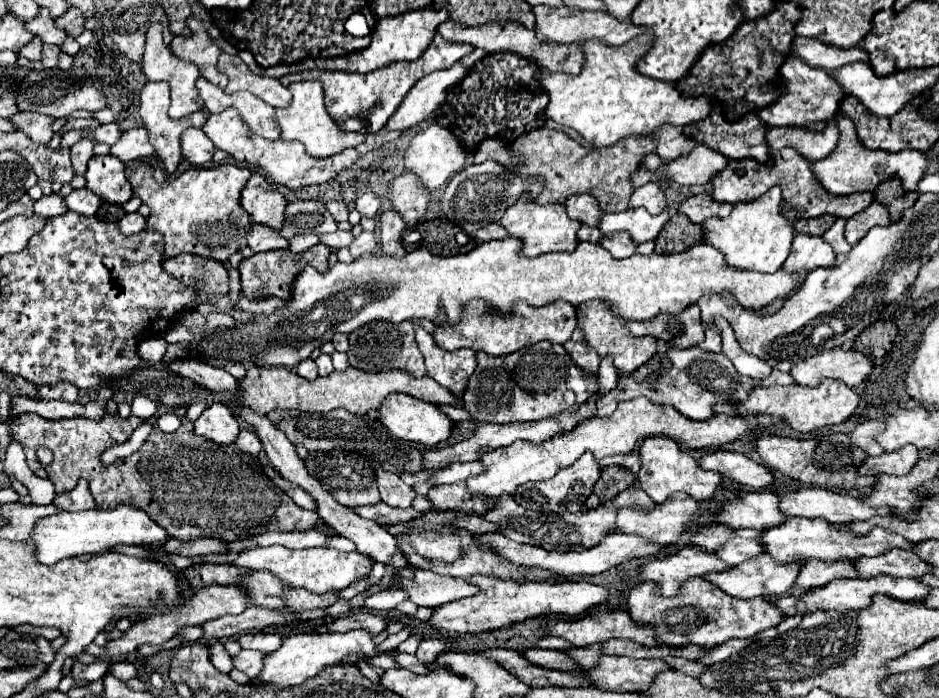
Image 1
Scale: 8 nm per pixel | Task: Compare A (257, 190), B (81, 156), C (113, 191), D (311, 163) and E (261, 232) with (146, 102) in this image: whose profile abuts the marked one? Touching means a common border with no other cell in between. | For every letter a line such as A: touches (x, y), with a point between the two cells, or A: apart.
A: apart
B: apart
C: apart
D: touches (205, 122)
E: apart

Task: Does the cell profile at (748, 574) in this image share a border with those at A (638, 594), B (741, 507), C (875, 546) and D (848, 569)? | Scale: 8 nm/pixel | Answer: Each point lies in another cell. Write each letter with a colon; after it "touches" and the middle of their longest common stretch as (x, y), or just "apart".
A: touches (733, 595)
B: apart
C: touches (782, 562)
D: touches (799, 573)

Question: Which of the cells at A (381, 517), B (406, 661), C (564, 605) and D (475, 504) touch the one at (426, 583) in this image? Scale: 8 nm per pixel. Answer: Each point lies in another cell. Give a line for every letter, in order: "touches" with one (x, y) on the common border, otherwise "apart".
A: apart
B: apart
C: touches (463, 597)
D: apart

